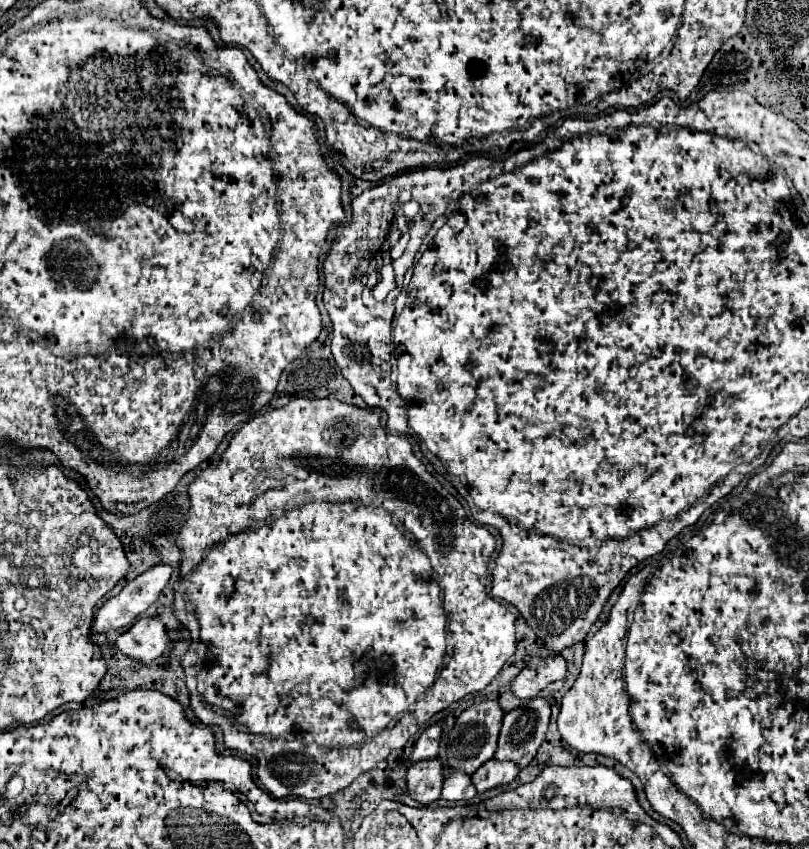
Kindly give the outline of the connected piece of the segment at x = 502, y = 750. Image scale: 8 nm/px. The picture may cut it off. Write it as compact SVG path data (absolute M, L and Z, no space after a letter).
M542 697L524 701L520 707L508 711L502 721L498 751L494 757L500 761L516 761L520 767L526 767L544 741L548 721L550 703Z

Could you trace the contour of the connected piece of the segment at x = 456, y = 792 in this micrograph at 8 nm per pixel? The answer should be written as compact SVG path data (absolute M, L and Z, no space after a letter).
M460 769L452 771L446 781L444 781L444 789L442 789L442 799L446 801L458 801L458 799L472 799L476 797L476 785L472 783L472 777Z

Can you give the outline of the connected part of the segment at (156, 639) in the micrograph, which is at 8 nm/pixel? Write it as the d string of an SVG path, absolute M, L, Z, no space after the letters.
M140 617L116 639L116 645L124 655L150 663L168 649L170 637L158 617Z

